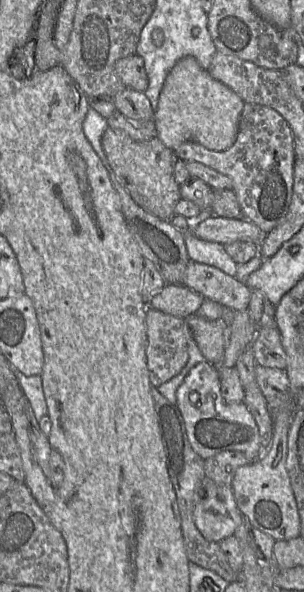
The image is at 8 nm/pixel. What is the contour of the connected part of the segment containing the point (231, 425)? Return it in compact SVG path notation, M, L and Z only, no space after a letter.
M207 361L198 363L176 391L176 403L183 417L192 449L203 460L223 451L240 451L252 460L262 454L257 423L244 402L227 403L220 392L220 367Z

